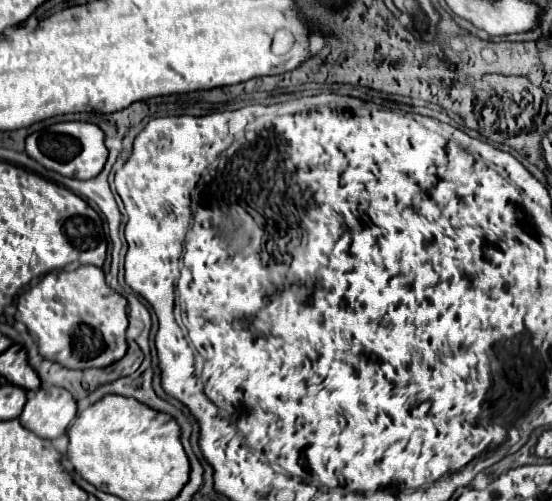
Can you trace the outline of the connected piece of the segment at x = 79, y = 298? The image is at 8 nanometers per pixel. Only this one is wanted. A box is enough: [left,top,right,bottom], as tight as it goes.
[16,265,128,369]

